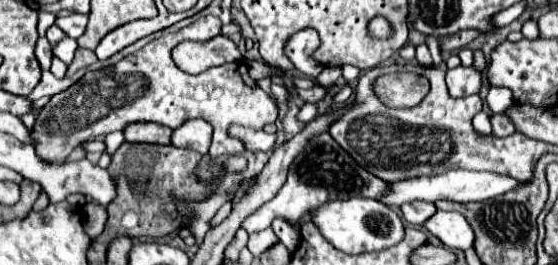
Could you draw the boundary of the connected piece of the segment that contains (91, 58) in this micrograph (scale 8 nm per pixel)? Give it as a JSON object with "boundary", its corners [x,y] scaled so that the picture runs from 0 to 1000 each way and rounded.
{"boundary":[[[140,181],[138,196],[134,196],[134,219],[131,219],[131,242],[120,249],[120,287],[127,287],[134,264],[142,264],[142,257],[149,257],[149,249],[159,249],[159,242],[170,234],[170,226],[174,226],[174,215],[168,192]]]}

